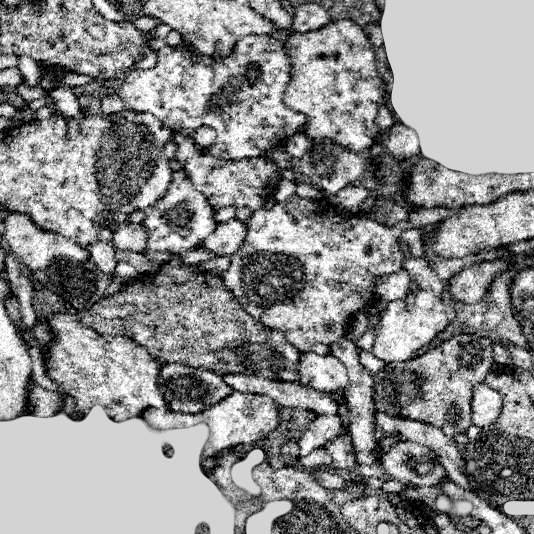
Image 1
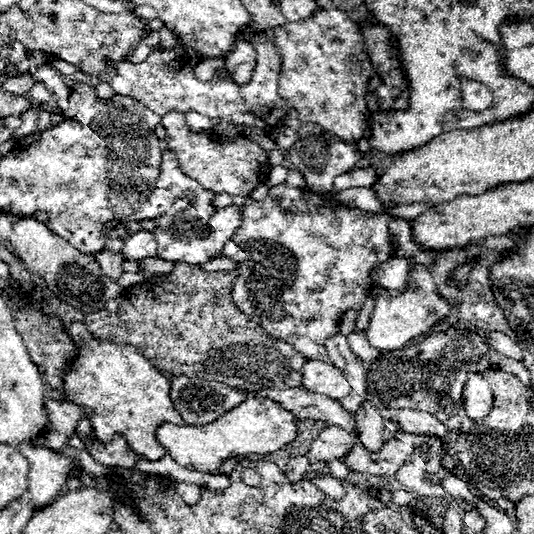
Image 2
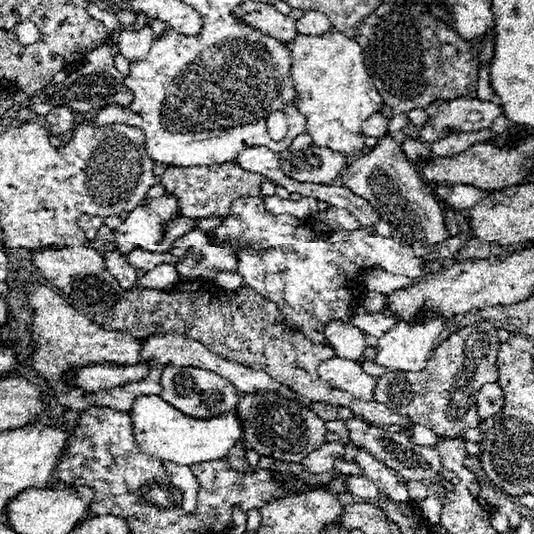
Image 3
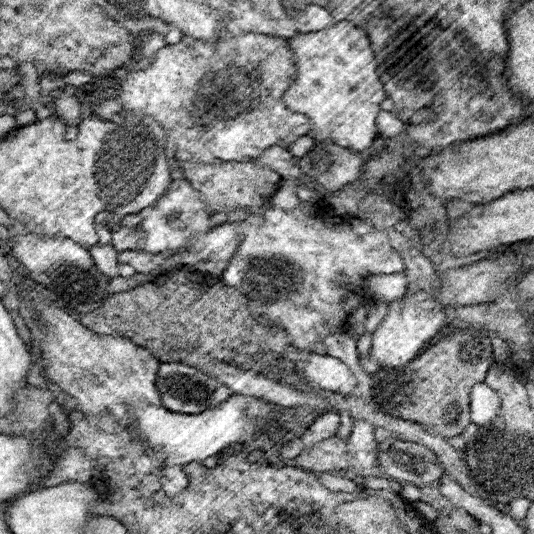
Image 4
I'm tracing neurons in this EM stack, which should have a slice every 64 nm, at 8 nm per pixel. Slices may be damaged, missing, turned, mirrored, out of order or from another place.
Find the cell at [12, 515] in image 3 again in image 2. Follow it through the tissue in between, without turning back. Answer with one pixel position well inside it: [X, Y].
[73, 531]

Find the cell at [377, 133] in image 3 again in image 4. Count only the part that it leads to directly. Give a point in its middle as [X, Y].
[389, 126]

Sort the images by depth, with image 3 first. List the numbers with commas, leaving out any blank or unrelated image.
3, 4, 1, 2

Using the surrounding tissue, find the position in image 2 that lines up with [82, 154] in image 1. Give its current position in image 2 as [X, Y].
[91, 164]

